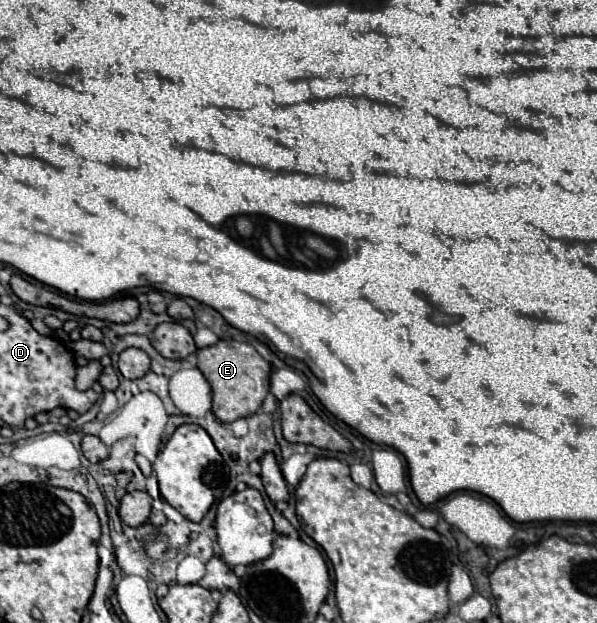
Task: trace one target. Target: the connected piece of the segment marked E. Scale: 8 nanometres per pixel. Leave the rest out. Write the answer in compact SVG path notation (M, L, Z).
M222 339L212 347L198 351L198 369L204 373L212 387L214 401L212 413L222 423L232 423L240 417L254 415L270 389L270 363L248 343L238 343L234 339Z

